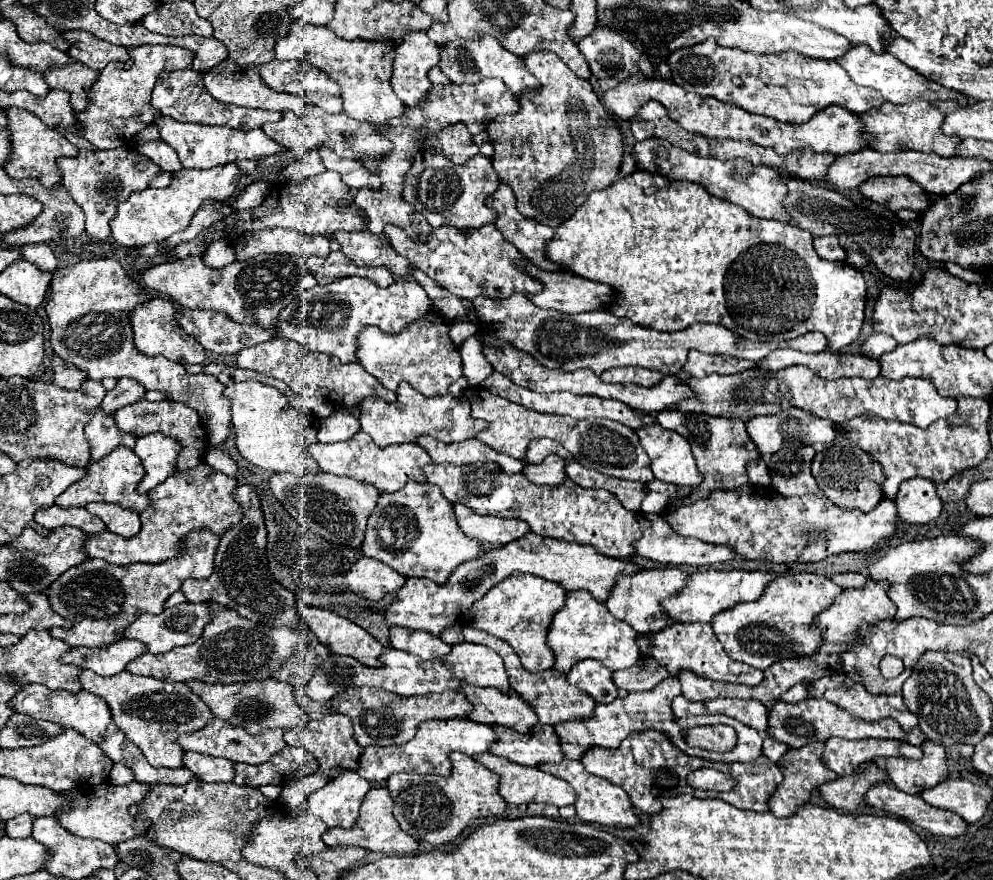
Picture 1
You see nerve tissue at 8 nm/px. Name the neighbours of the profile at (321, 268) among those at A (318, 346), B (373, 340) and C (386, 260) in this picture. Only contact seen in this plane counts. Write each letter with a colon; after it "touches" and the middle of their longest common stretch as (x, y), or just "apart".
A: touches (325, 284)
B: apart
C: touches (340, 252)

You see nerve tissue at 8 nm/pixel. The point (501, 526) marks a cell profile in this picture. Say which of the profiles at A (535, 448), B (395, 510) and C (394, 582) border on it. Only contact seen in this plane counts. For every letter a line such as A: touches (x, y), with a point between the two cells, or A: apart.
A: apart
B: touches (463, 531)
C: apart

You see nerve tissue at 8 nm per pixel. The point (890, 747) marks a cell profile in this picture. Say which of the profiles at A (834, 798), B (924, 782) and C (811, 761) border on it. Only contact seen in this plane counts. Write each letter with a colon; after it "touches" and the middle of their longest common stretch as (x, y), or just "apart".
A: touches (856, 770)
B: touches (902, 757)
C: touches (825, 764)

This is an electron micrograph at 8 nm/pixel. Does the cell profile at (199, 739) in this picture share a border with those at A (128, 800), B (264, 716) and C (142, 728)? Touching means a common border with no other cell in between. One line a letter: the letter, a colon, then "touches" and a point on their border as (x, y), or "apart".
A: apart
B: touches (245, 729)
C: touches (190, 732)

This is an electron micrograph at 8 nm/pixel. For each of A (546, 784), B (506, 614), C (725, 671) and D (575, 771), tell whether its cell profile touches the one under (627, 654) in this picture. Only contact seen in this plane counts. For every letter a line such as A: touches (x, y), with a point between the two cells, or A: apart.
A: apart
B: touches (549, 629)
C: touches (637, 647)
D: apart

